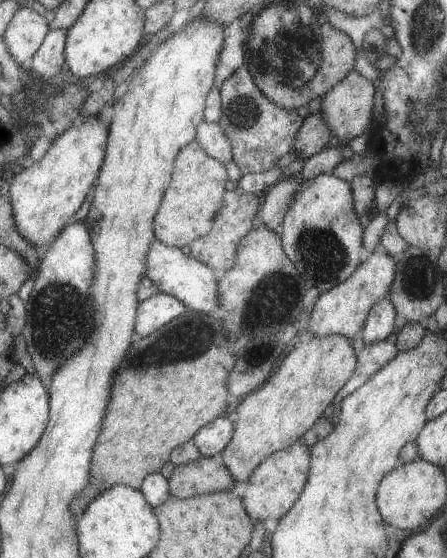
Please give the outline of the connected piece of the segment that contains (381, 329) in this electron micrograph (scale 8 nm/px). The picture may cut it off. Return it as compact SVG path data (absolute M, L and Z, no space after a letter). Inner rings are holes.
M387 296L373 305L369 316L366 318L360 336L364 342L372 343L385 340L395 328L396 310L391 299Z

